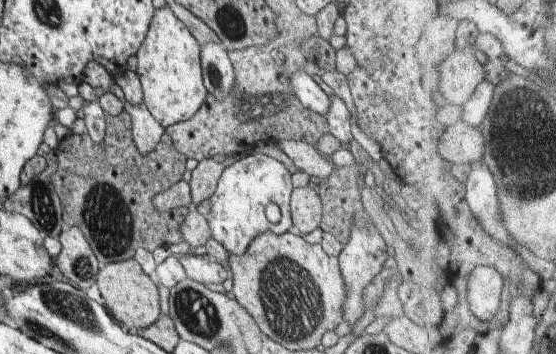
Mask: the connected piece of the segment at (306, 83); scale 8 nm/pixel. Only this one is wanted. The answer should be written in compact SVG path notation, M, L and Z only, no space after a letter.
M308 69L293 72L288 83L293 95L306 110L326 116L330 107L329 95L321 89L319 84L315 83Z

